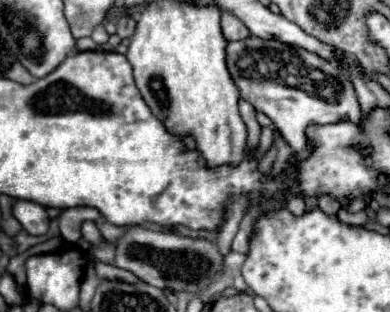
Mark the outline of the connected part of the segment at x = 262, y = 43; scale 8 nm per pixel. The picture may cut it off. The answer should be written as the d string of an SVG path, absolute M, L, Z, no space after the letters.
M250 36L226 46L226 64L240 96L256 110L262 110L288 140L292 152L298 152L300 156L310 150L310 142L304 138L306 126L342 120L362 122L362 110L350 78L334 62L324 62L298 46L284 46L276 40Z

